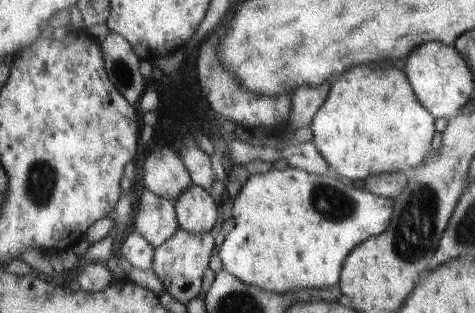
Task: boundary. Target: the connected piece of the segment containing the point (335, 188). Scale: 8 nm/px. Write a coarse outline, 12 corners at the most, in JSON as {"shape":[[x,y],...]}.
{"shape":[[296,167],[251,175],[226,271],[335,288],[393,199]]}

